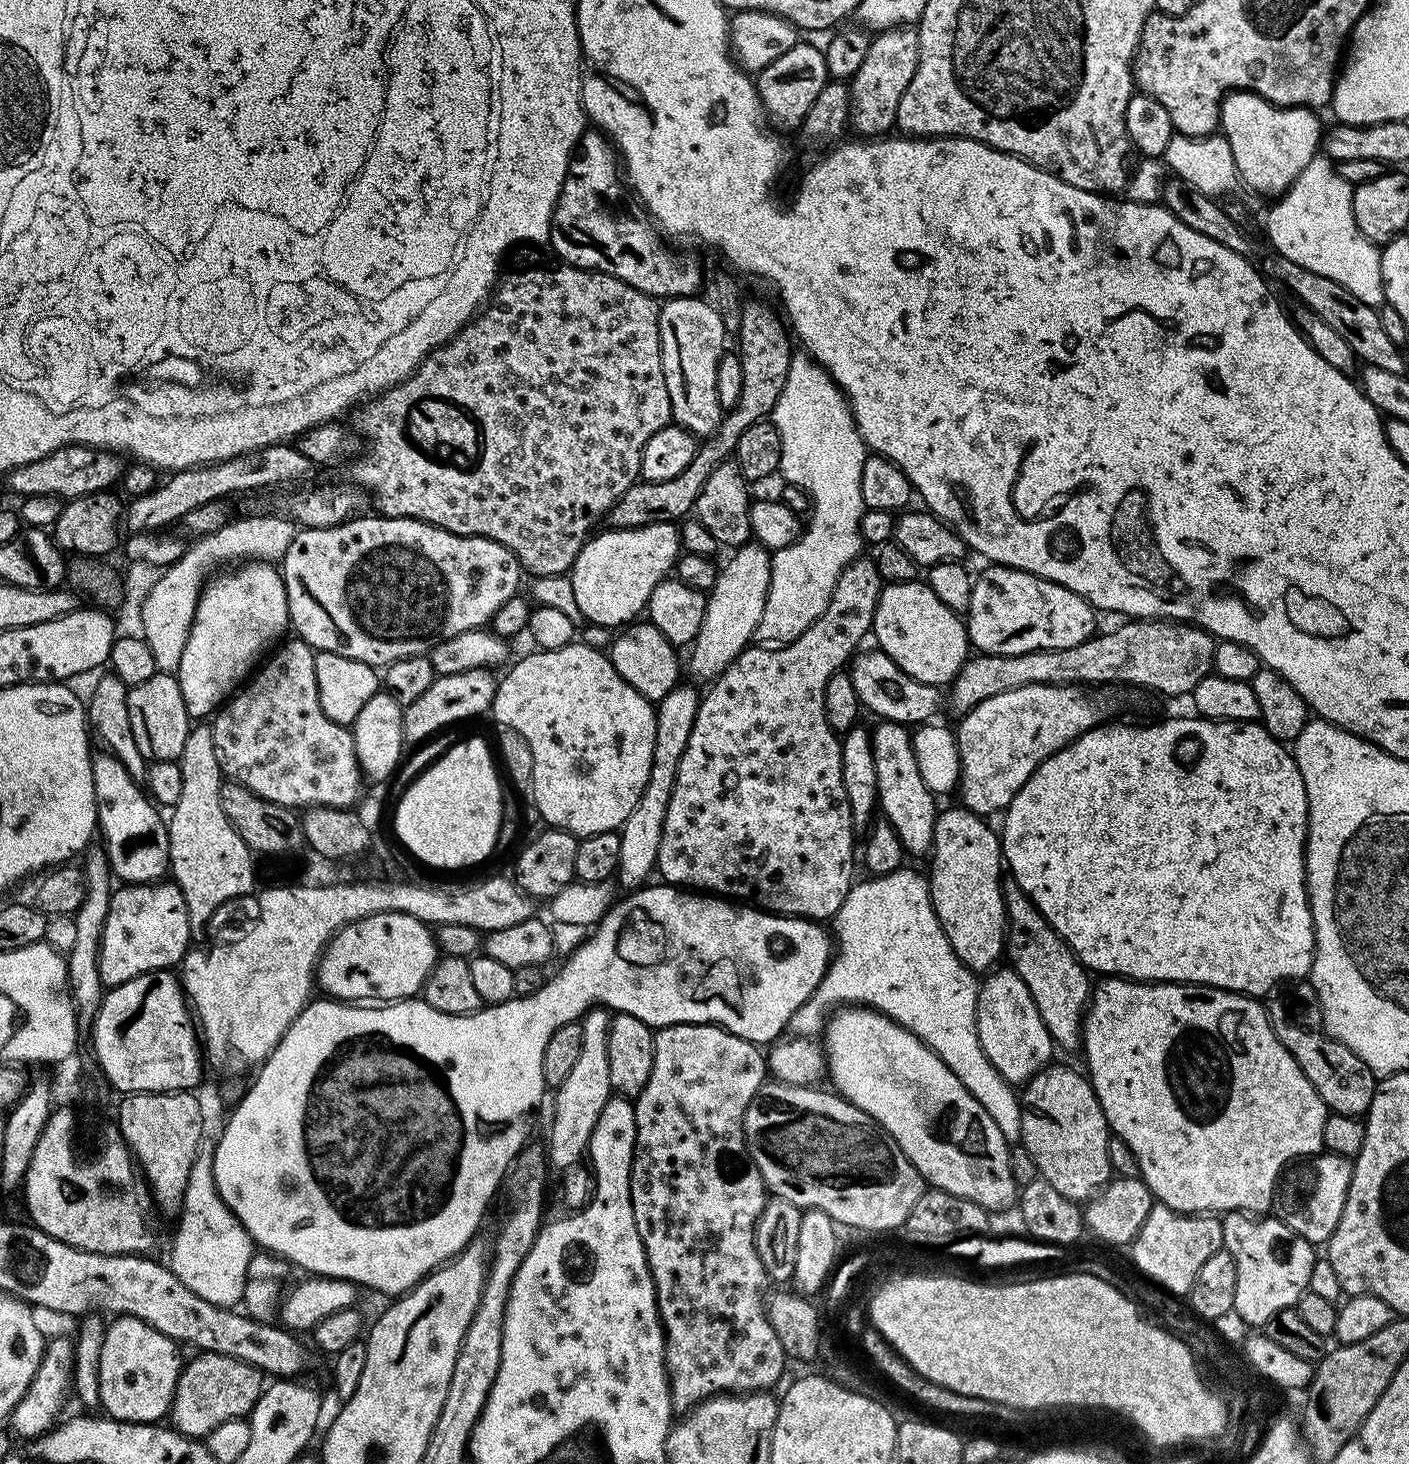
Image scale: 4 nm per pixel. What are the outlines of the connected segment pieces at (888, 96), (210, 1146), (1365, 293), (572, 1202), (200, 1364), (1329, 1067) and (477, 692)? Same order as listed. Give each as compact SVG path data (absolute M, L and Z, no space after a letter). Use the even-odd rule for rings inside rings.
M915 27L888 28L869 39L866 59L850 77L850 128L852 124L856 131L853 133L864 138L880 138L896 128L898 102L902 102L902 94L910 86L914 70L918 70L919 57L920 33Z
M205 1132L199 1139L198 1154L194 1166L187 1179L186 1194L183 1196L183 1206L178 1213L178 1228L172 1244L168 1265L172 1273L183 1285L189 1286L194 1294L220 1307L235 1307L243 1296L243 1290L248 1280L247 1268L254 1253L254 1241L242 1227L241 1222L222 1202L217 1192L213 1176L213 1156L216 1153L217 1135Z
M1318 154L1273 203L1276 205L1268 212L1266 240L1277 254L1290 258L1290 262L1298 262L1298 266L1306 266L1306 270L1314 270L1314 274L1334 278L1334 282L1346 286L1354 298L1379 309L1385 303L1380 254L1377 245L1367 240L1354 222L1352 189L1353 185L1341 178L1333 161Z
M597 1006L584 1013L579 1021L582 1026L582 1050L578 1062L562 1086L555 1089L556 1109L552 1112L552 1129L546 1139L546 1155L553 1169L560 1171L560 1196L572 1210L579 1210L588 1203L594 1191L594 1177L585 1163L590 1134L598 1126L598 1114L602 1106L611 1100L614 1093L610 1086L610 1054L606 1050L608 1041L609 1009Z
M200 1352L180 1369L170 1409L170 1424L177 1432L193 1438L206 1438L222 1422L243 1420L258 1402L266 1387L265 1373L241 1360L217 1352Z
M1272 994L1267 997L1268 1021L1282 1046L1290 1050L1290 1054L1298 1062L1302 1074L1310 1078L1314 1090L1322 1098L1329 1113L1337 1112L1347 1116L1363 1117L1367 1113L1370 1102L1376 1093L1378 1077L1372 1073L1370 1066L1354 1054L1354 1050L1347 1048L1342 1042L1319 1027L1311 1028L1308 1024L1299 1024L1288 1013L1288 1004L1282 997Z
M486 668L466 670L462 674L437 676L430 686L430 690L426 690L426 694L422 694L422 698L418 698L418 702L404 708L405 741L409 745L416 744L419 740L434 735L439 728L444 728L447 724L468 720L471 716L482 715L483 712L485 715L491 709L492 699L496 696L497 683L497 677Z

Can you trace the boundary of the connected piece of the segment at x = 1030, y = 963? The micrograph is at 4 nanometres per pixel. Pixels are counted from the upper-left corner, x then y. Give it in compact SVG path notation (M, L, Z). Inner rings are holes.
M1008 878L1003 881L1004 909L1008 915L1008 927L1006 929L1006 960L1007 963L1026 982L1026 990L1030 990L1030 998L1034 998L1034 1006L1038 1006L1038 1014L1042 1014L1042 1022L1050 1034L1053 1045L1057 1049L1065 1048L1072 1052L1081 1047L1082 1033L1084 1030L1084 1013L1090 1003L1090 973L1081 964L1080 959L1070 950L1070 946L1060 935L1053 930L1050 922L1042 918L1038 906L1025 894L1016 881Z

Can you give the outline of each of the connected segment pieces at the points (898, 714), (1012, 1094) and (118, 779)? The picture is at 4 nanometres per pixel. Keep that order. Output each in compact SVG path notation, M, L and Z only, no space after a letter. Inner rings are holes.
M861 651L850 664L854 694L858 694L861 709L868 711L869 708L876 718L892 720L905 726L919 726L935 717L932 715L935 714L940 700L942 704L942 692L937 685L923 684L910 678L910 674L901 670L884 652L863 652Z
M901 866L894 872L887 872L885 876L873 875L868 879L872 880L864 880L861 884L860 881L853 883L851 890L846 894L846 902L842 902L842 906L837 910L834 919L831 921L830 928L833 928L831 928L831 931L834 933L834 955L827 970L824 971L822 982L814 990L814 994L810 994L810 998L806 1002L802 1002L802 1006L798 1006L798 1010L794 1010L794 1014L790 1014L790 1022L786 1029L787 1035L819 1037L826 1027L826 1017L837 1006L867 1006L876 1012L882 1012L928 1044L930 1050L934 1050L934 1054L938 1054L938 1058L942 1058L942 1062L946 1062L946 1066L954 1074L954 1078L958 1078L958 1082L962 1082L962 1086L966 1086L968 1093L980 1103L982 1110L986 1110L986 1114L990 1114L990 1118L994 1118L994 1126L998 1126L998 1131L1002 1134L1004 1141L1010 1146L1019 1145L1020 1135L1022 1134L1022 1114L1024 1113L1021 1097L1018 1095L1017 1089L1008 1084L1006 1078L1002 1078L1002 1074L998 1074L998 1070L994 1070L990 1058L986 1058L986 1054L982 1050L982 1042L978 1042L978 1034L976 1033L978 976L977 973L972 972L960 961L958 954L954 954L954 950L940 925L940 919L936 917L936 911L932 909L929 881L925 877L923 880L918 873L911 872L908 866Z
M100 750L93 755L92 773L98 836L104 839L102 847L108 856L108 867L113 877L124 884L163 881L170 872L170 838L165 817L160 817L161 809L111 752Z

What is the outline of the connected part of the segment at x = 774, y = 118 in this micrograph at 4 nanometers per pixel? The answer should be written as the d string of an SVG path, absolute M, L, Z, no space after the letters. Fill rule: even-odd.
M797 42L792 49L757 73L756 85L760 95L760 105L764 108L767 123L773 129L799 129L803 124L814 98L818 98L822 86L829 80L824 51L812 44Z

